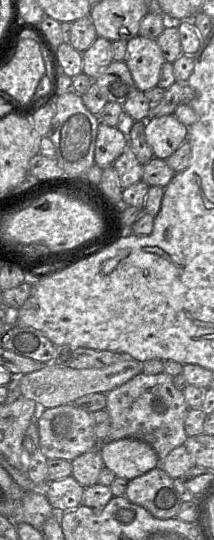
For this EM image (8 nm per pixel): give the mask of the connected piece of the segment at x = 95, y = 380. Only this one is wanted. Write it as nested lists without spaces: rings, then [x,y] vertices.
[[[131,357],[103,368],[74,369],[55,363],[45,368],[19,376],[19,385],[23,397],[32,399],[40,406],[40,411],[65,404],[72,404],[76,399],[92,393],[108,393],[121,386],[142,371],[143,362]]]

